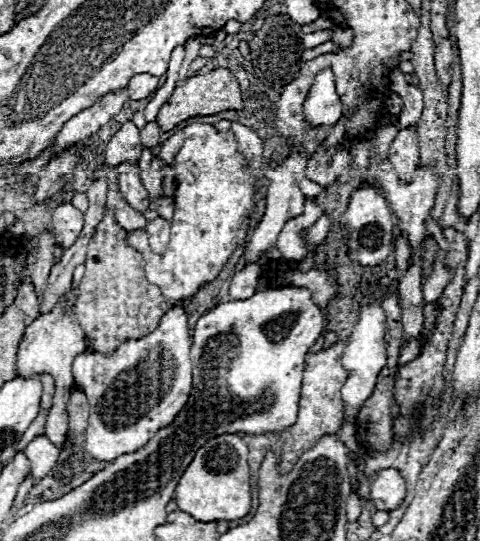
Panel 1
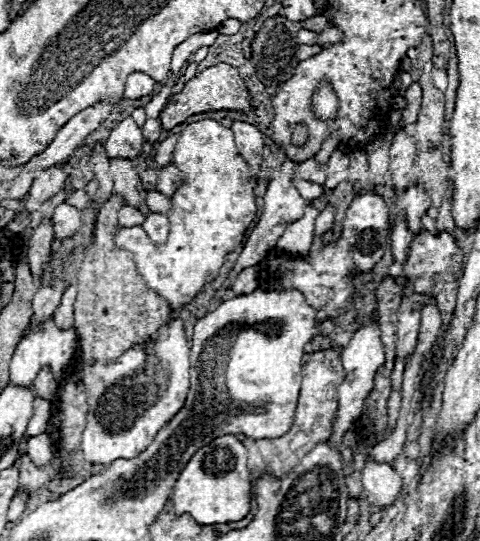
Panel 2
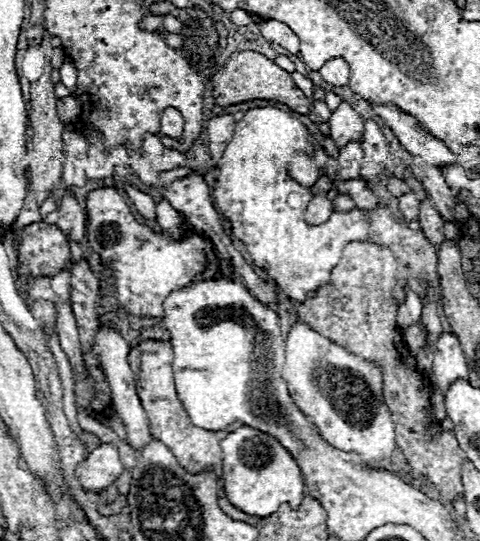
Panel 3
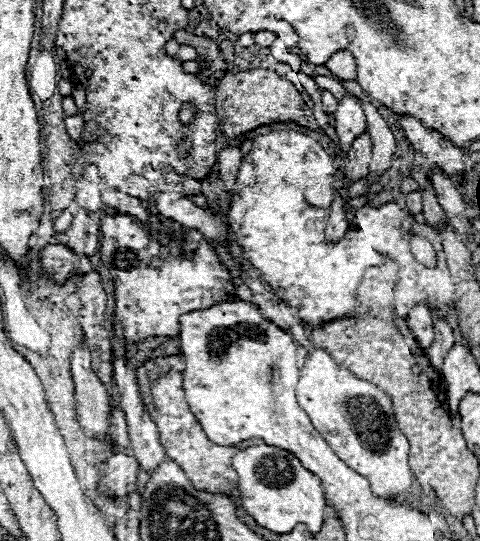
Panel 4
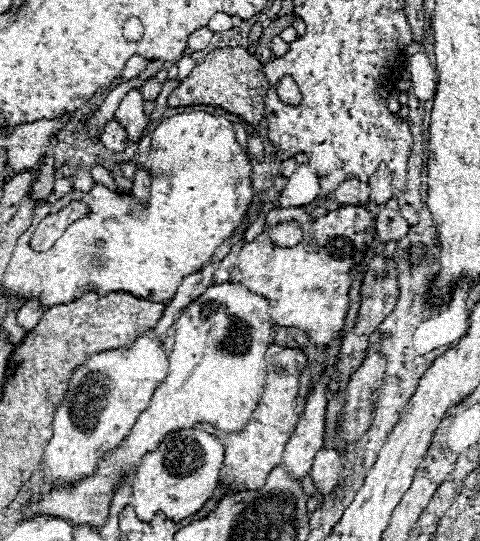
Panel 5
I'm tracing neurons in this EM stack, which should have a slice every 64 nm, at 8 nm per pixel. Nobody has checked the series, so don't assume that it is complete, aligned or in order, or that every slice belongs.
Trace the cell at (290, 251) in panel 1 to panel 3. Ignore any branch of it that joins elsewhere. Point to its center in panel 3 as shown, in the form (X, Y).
(169, 219)

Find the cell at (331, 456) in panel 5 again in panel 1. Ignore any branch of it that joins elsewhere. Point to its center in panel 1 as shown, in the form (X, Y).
(386, 488)

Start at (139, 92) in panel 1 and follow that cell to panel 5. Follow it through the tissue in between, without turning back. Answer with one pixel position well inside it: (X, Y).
(133, 68)

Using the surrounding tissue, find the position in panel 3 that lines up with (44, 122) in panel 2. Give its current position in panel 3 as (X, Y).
(427, 111)

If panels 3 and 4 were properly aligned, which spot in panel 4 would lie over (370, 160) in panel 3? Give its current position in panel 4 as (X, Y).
(376, 162)

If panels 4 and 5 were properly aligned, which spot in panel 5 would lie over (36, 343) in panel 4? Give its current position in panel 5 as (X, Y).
(433, 338)

